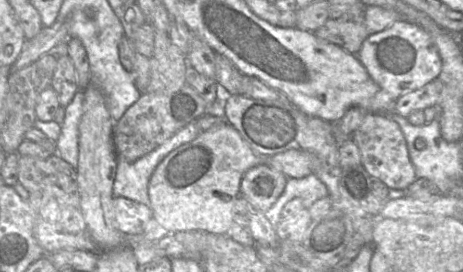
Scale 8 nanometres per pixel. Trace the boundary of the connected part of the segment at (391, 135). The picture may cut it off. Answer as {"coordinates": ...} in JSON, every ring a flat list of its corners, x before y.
{"coordinates":[[368,112,351,138,359,148,361,165,371,177,389,189,405,191,405,195,425,202,435,201,443,195,435,183,416,177,405,137,399,124,390,115]]}

